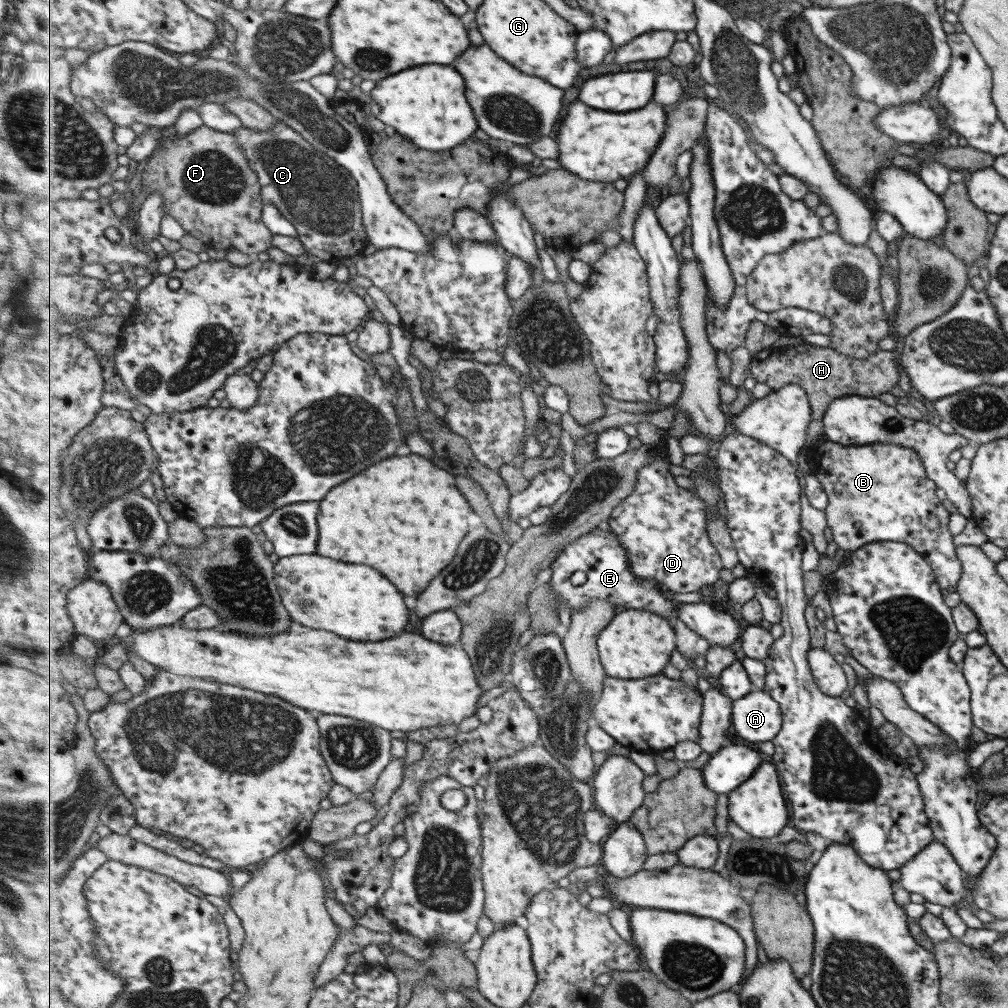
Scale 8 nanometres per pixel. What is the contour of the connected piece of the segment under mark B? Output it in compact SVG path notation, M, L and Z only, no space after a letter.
M821 437L803 453L808 471L826 494L826 526L837 547L848 553L875 541L906 544L930 566L941 593L953 590L961 565L947 531L950 514L936 499L936 485L927 479L922 462L910 448L882 442L843 446Z

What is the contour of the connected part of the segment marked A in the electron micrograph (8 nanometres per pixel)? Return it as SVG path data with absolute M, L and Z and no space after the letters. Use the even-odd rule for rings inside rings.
M754 690L734 702L732 722L739 741L756 745L773 742L782 732L784 721L779 702L764 690Z

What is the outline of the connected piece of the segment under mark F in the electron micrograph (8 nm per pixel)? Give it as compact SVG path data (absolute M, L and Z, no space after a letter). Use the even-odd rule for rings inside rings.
M205 124L186 135L177 135L172 130L163 129L159 144L142 172L140 184L144 186L147 196L161 193L165 198L165 213L173 217L186 233L200 239L208 248L235 249L255 255L275 246L274 234L262 220L262 183L233 133L219 132Z

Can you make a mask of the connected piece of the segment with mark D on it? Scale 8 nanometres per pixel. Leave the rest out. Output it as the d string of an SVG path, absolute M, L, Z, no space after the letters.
M664 440L659 441L657 445L655 445L654 451L656 454L656 458L651 464L644 466L639 474L639 479L637 479L637 484L631 494L623 501L620 502L620 505L615 508L612 516L608 520L608 526L610 530L616 534L616 537L622 542L622 544L626 547L626 551L628 554L628 559L630 560L631 570L635 576L638 578L642 578L643 580L656 580L656 582L660 582L664 586L664 588L668 588L672 592L695 592L699 591L702 586L707 586L710 584L715 584L717 581L721 581L721 570L724 568L724 564L722 561L722 555L718 553L718 550L715 548L713 542L711 542L710 536L707 532L707 511L706 511L706 502L698 497L698 494L694 492L694 489L689 488L681 488L677 482L675 482L675 478L671 476L671 472L669 472L669 466L671 466L671 462L669 461L669 454L667 453L667 442Z

